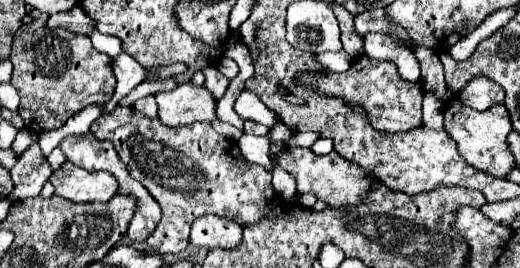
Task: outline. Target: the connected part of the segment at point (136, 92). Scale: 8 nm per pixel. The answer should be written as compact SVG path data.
M166 78L166 80L142 80L126 98L120 100L122 106L132 106L134 100L148 96L148 94L158 94L160 92L170 92L180 84L174 78Z

